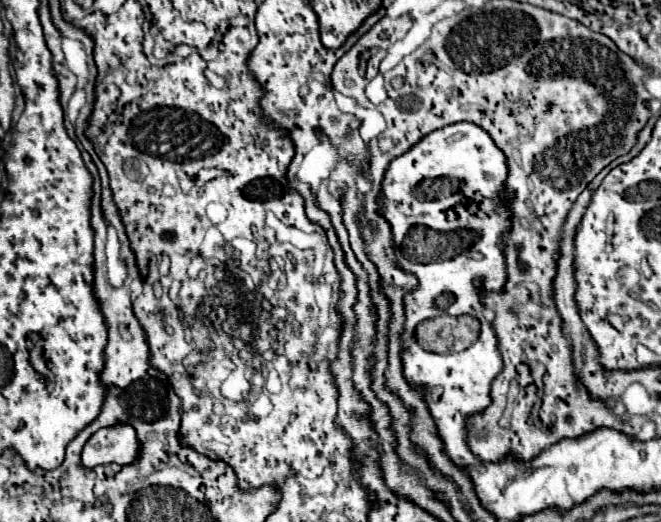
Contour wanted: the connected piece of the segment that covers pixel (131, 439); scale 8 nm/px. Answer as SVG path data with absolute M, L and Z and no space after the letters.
M125 422L101 428L91 436L91 440L99 440L99 444L105 444L105 456L111 456L111 462L121 466L133 464L141 456L141 442L137 438L137 432L131 424Z

